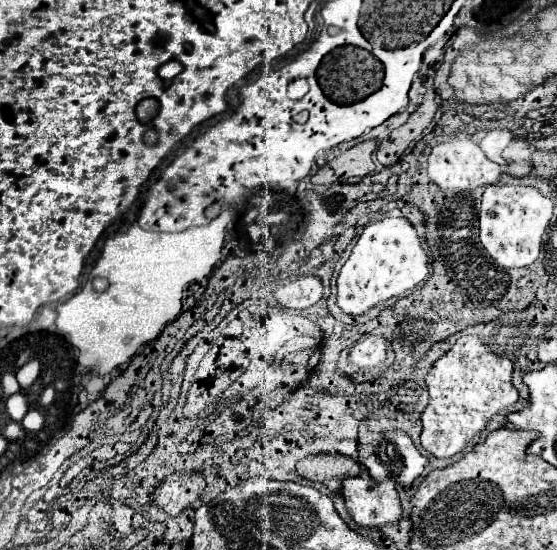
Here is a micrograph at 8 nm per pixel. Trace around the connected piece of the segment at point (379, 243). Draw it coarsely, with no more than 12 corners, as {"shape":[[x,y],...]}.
{"shape":[[403,217],[367,225],[337,277],[363,315],[423,285],[429,265]]}

